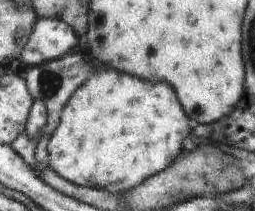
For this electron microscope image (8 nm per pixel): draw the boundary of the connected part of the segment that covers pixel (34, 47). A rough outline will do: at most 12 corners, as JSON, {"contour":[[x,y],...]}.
{"contour":[[38,18],[19,65],[65,56],[78,35],[65,21]]}

